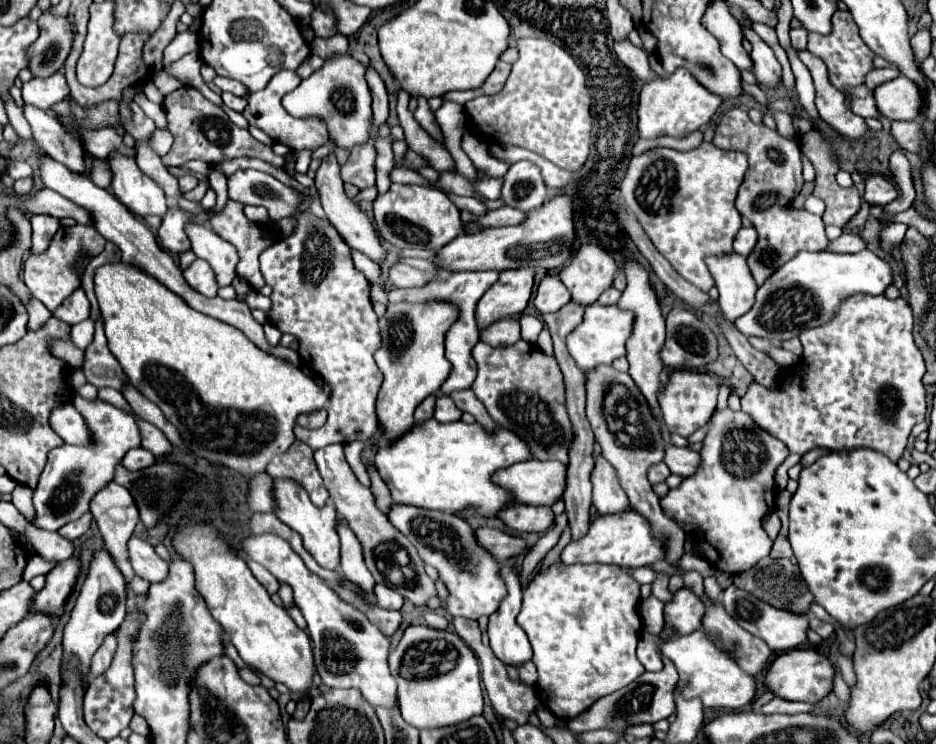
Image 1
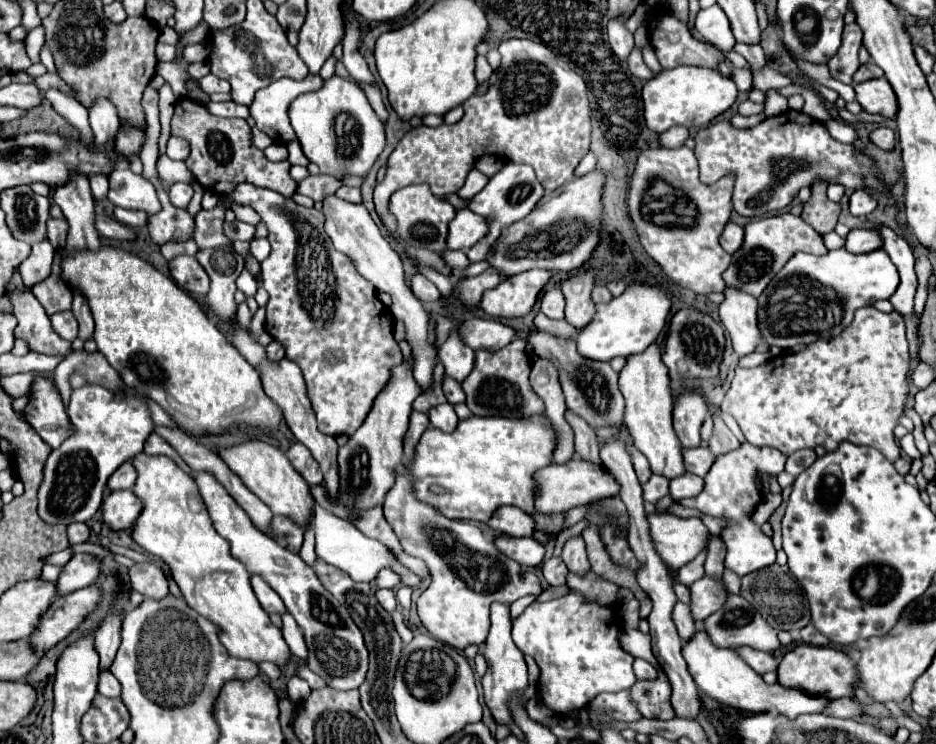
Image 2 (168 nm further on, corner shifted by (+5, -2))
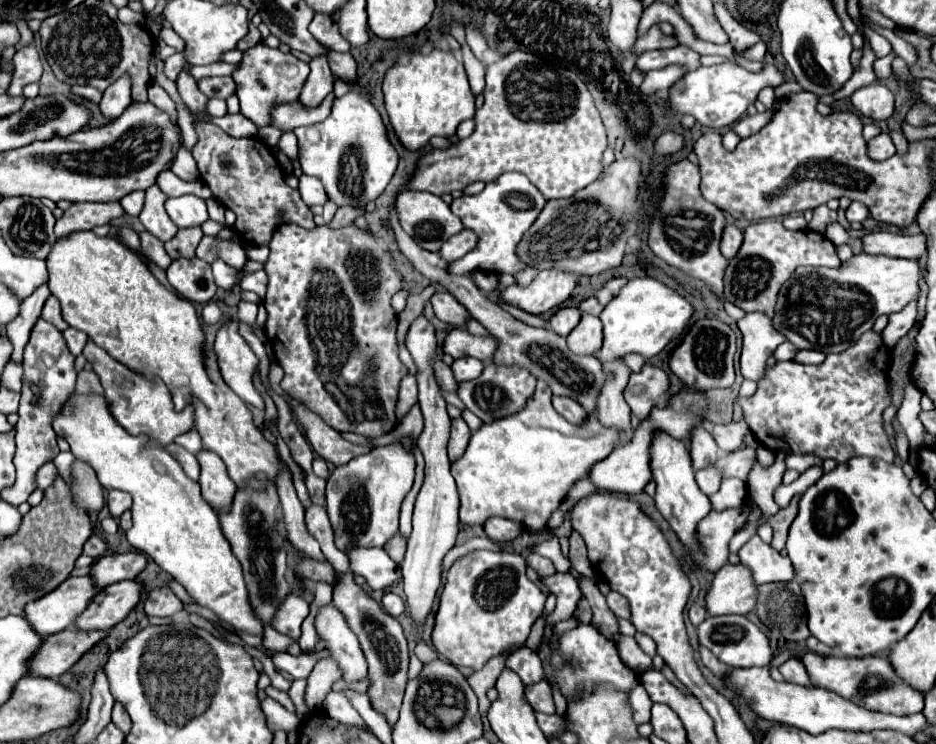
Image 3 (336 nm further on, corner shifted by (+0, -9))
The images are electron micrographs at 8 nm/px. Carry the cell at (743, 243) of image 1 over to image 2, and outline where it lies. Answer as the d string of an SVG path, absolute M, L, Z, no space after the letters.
M729 222L729 224L725 226L725 230L723 230L721 238L719 238L719 242L721 242L723 250L725 250L725 252L729 252L729 254L735 254L735 252L739 250L739 246L743 244L743 234L745 234L745 230L743 230L741 226L737 226L737 224Z

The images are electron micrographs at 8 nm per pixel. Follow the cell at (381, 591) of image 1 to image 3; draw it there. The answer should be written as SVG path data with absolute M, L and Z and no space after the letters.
M386 593L386 595L382 597L382 607L384 607L384 611L386 611L388 615L392 615L392 617L398 617L398 615L404 613L404 609L406 609L404 601L402 601L396 593Z

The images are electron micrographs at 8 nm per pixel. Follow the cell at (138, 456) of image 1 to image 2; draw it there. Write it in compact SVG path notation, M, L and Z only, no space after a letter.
M125 462L113 472L107 486L111 490L131 490L135 484L135 478L137 478L137 470L135 470L133 462Z

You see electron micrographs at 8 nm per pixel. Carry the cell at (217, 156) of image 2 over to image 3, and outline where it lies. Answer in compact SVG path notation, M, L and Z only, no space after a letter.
M196 123L198 143L192 155L204 183L212 189L216 201L236 213L234 231L248 245L268 245L274 229L282 223L296 223L304 229L314 229L314 215L300 199L300 193L286 185L284 169L274 153L260 139L234 139L218 125Z

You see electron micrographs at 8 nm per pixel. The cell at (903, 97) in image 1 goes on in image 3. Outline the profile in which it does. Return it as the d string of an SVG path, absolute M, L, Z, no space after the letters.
M872 83L854 91L850 101L856 111L874 121L888 119L894 113L894 95L880 83Z

